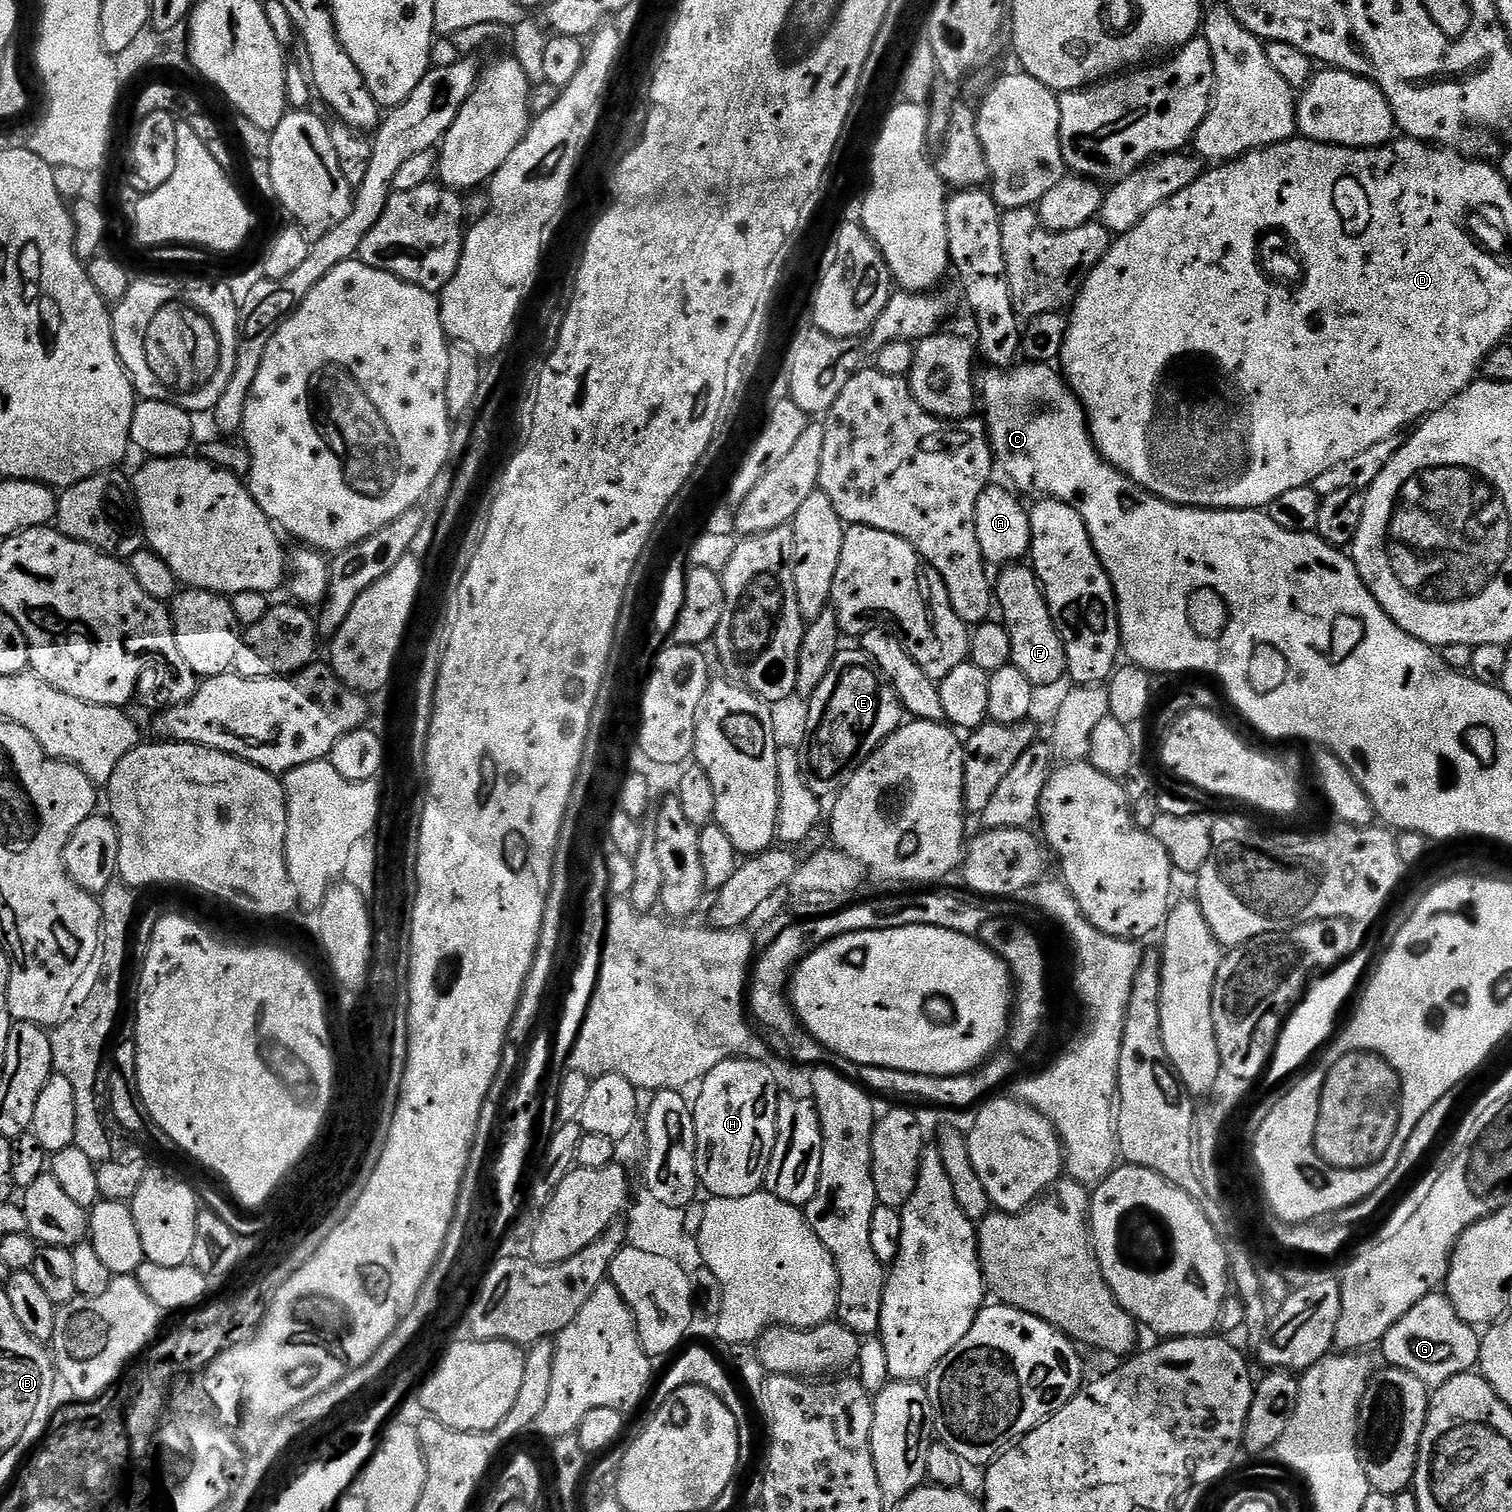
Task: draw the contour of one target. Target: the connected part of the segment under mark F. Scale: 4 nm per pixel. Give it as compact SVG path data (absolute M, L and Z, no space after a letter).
M1017 562L1001 572L1004 573L994 580L994 596L998 601L998 612L1004 615L1002 623L1010 634L1012 665L1030 678L1033 688L1043 690L1065 679L1068 659L1064 643L1048 609L1040 579L1031 567L1027 563Z

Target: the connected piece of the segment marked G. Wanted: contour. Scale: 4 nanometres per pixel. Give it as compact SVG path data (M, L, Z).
M1437 1290L1422 1302L1415 1304L1411 1310L1384 1335L1382 1349L1389 1365L1401 1368L1414 1378L1418 1378L1429 1389L1435 1390L1440 1385L1450 1382L1450 1378L1473 1371L1480 1358L1481 1337L1476 1336L1477 1329L1458 1318L1458 1310L1448 1300L1443 1291Z

